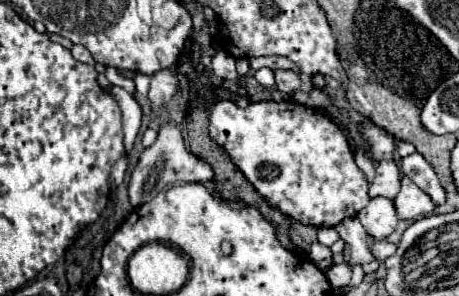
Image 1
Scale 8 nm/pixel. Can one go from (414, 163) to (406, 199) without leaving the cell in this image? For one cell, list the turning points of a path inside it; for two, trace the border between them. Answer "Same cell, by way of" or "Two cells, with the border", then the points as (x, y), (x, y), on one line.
Two cells, with the border (402, 175), (413, 180), (421, 190), (424, 190), (431, 197), (431, 200), (436, 205)

